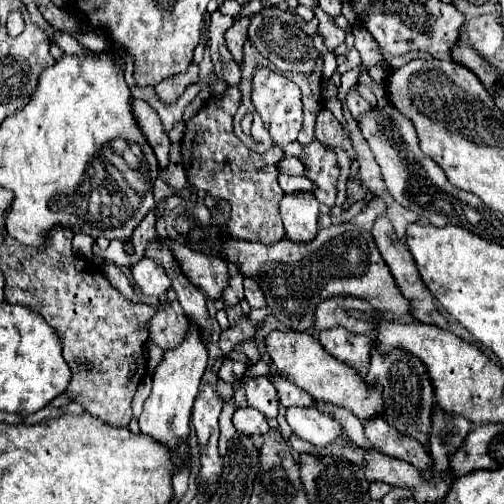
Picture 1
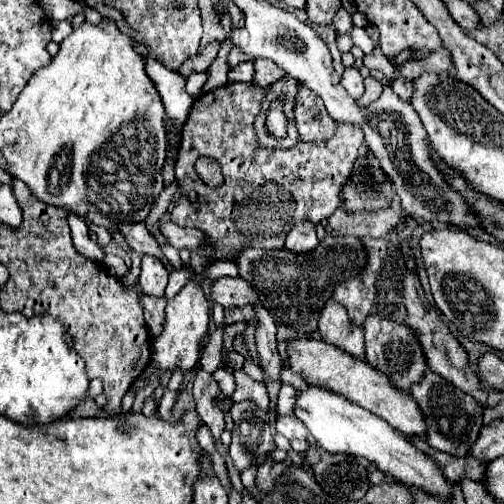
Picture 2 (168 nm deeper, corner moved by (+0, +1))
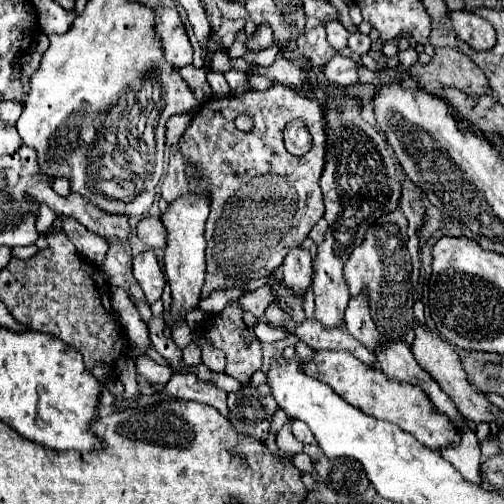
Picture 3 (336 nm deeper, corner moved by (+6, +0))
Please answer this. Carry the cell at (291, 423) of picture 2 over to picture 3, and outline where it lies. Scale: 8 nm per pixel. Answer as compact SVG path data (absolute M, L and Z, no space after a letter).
M293 420L293 422L291 422L291 432L293 432L293 436L295 436L299 442L303 442L303 444L315 444L315 438L313 438L311 430L309 430L301 420Z

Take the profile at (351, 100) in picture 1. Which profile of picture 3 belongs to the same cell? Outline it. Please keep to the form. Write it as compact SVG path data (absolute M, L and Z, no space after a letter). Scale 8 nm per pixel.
M339 54L333 56L331 62L327 62L323 66L325 76L329 78L329 82L337 84L337 86L351 86L357 84L357 64L351 58L343 58Z

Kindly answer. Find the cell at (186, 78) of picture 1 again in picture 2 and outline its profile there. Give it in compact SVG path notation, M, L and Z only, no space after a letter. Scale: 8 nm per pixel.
M211 41L207 45L207 49L203 49L195 59L189 59L187 63L183 63L179 67L179 73L185 75L185 77L189 77L191 73L203 73L203 71L207 71L209 65L213 63L213 59L217 57L219 47L221 47L221 41Z

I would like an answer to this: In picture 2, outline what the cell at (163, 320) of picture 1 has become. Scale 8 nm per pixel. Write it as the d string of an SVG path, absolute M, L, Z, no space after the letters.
M141 295L143 311L145 311L145 325L149 329L151 337L157 337L163 329L163 319L165 319L165 297L149 297L149 295Z

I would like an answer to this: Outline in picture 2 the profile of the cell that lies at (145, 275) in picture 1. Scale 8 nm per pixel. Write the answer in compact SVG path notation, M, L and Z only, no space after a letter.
M145 255L143 265L141 265L141 277L139 277L139 287L145 295L161 297L165 287L167 287L167 267L161 263L161 259Z

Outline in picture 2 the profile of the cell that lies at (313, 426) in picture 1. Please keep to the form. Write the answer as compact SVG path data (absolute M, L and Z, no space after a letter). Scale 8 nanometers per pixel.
M307 385L303 391L297 391L293 415L307 425L309 433L315 437L319 447L323 447L325 451L351 453L351 455L365 457L369 463L373 463L381 473L385 473L393 481L403 483L407 487L417 487L429 495L451 501L455 483L451 483L443 475L443 469L439 467L435 459L431 459L431 455L419 451L409 439L405 439L405 435L393 429L379 415L347 401L343 395Z

